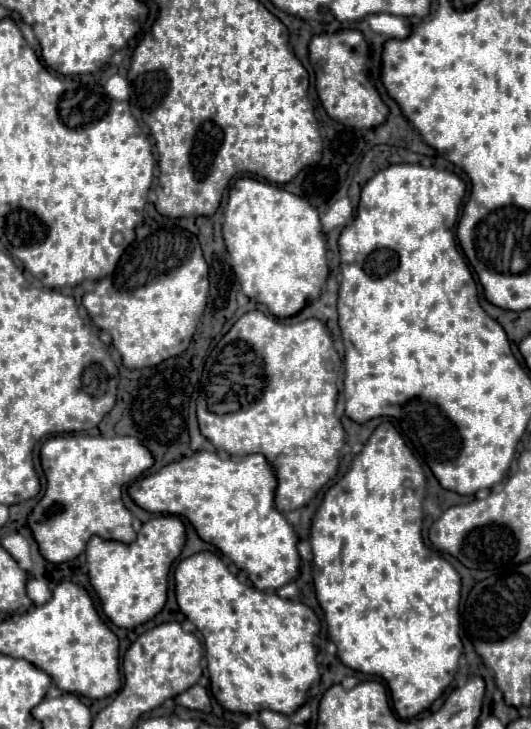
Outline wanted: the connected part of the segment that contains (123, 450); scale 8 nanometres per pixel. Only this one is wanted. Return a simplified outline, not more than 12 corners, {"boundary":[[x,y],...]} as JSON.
{"boundary":[[48,435],[28,527],[50,563],[92,535],[132,543],[136,437]]}

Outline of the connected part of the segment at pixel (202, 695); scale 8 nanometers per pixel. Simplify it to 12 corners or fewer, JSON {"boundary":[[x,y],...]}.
{"boundary":[[194,685],[176,697],[188,709],[210,713],[208,689]]}

